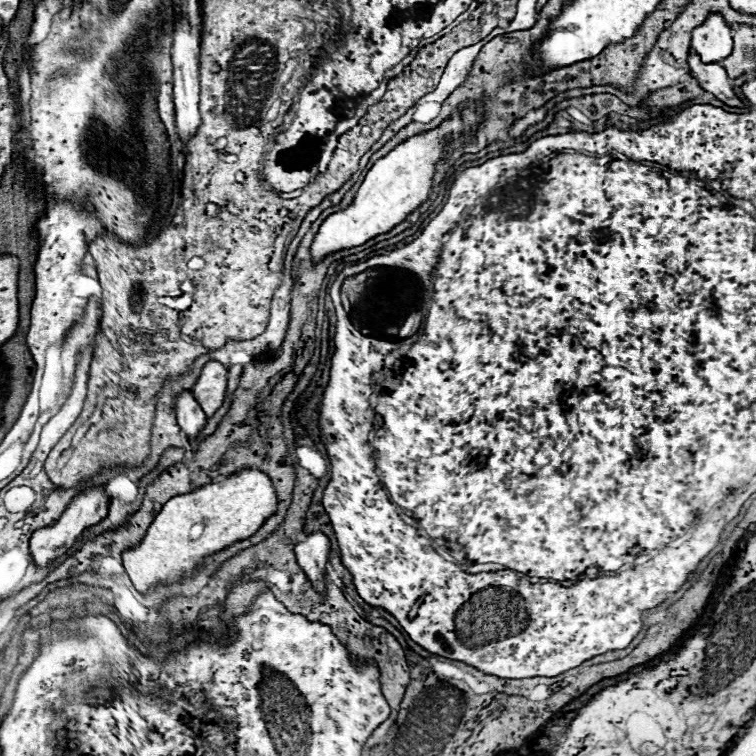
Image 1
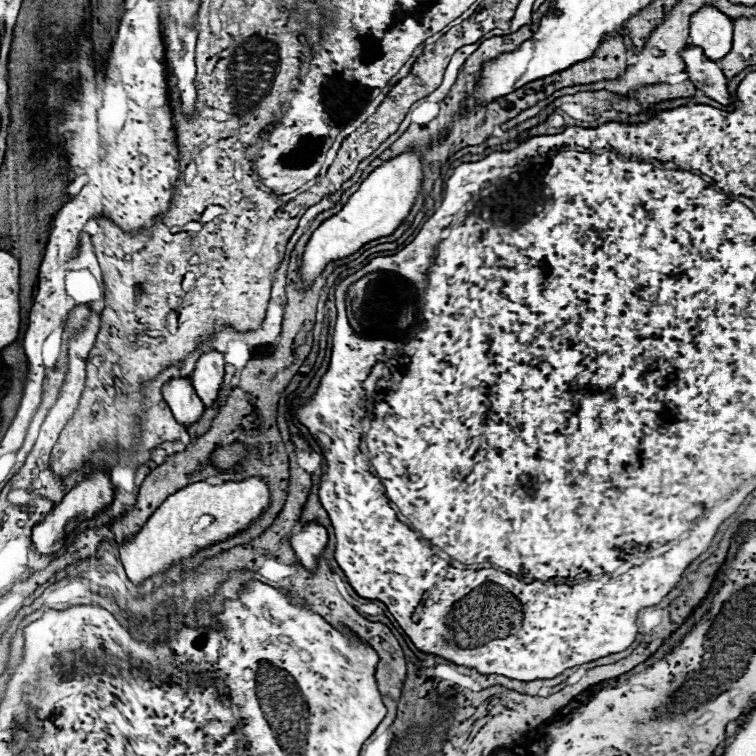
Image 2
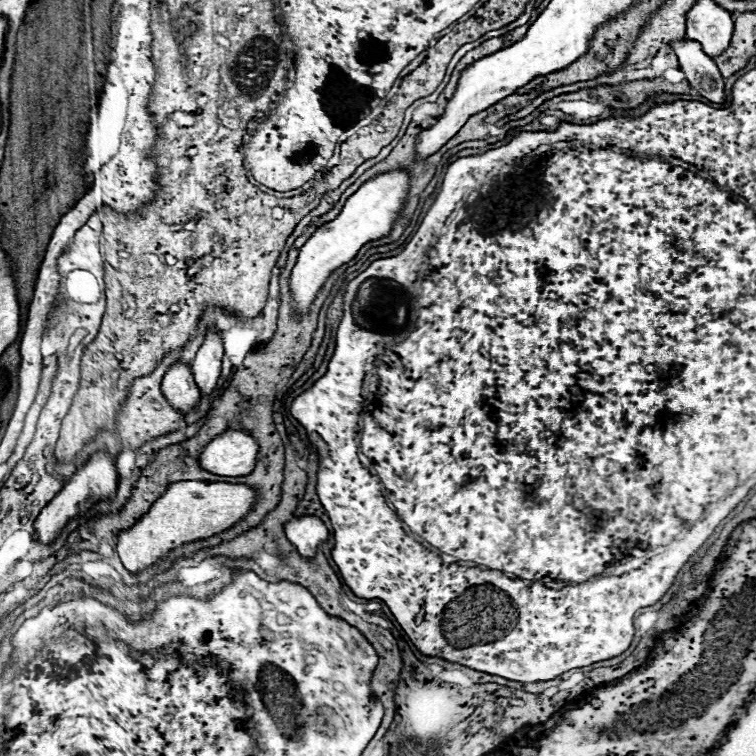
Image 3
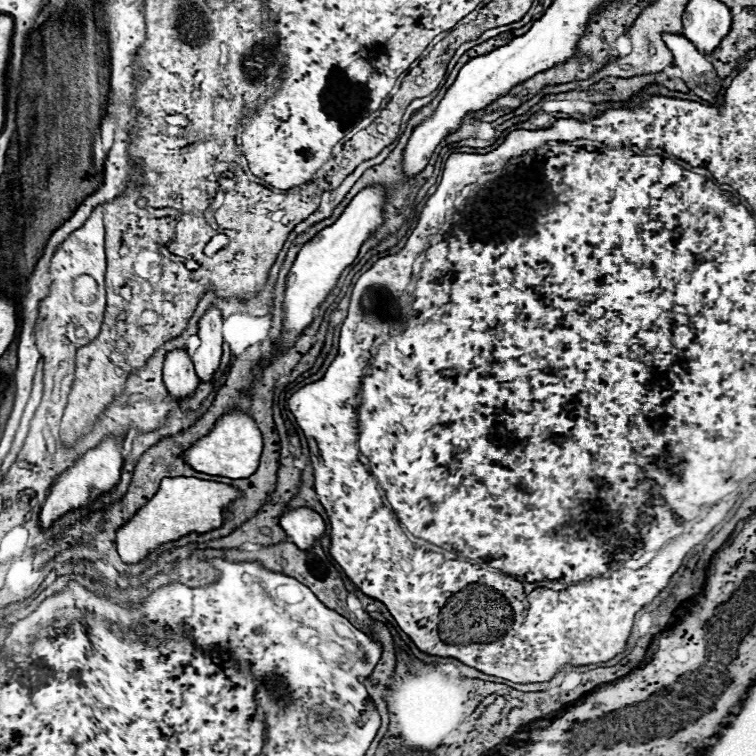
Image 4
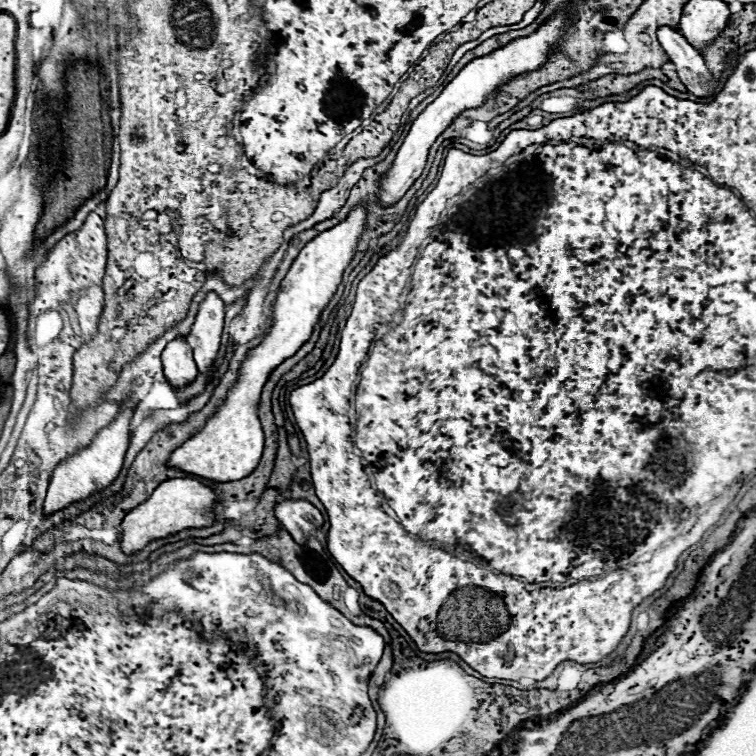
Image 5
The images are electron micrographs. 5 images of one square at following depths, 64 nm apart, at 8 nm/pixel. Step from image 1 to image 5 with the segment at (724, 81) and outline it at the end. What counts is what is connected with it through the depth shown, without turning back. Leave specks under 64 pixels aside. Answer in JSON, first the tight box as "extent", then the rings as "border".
{"extent":[656,26,714,98],"border":[[[660,26],[656,30],[656,36],[658,36],[658,42],[662,44],[664,52],[668,54],[670,62],[674,64],[678,78],[688,88],[688,92],[692,92],[694,96],[700,96],[700,98],[710,96],[714,92],[712,76],[710,76],[700,52],[696,48],[692,48],[686,42],[686,38],[670,26]]]}

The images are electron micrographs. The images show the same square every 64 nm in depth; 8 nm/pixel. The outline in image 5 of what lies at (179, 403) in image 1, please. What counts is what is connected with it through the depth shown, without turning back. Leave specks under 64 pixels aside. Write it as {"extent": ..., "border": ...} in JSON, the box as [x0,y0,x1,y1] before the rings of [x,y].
{"extent":[162,336,198,386],"border":[[[180,336],[168,342],[168,346],[164,348],[162,364],[164,364],[164,374],[172,386],[186,386],[198,374],[198,368],[192,358],[192,348],[186,342],[186,338]]]}

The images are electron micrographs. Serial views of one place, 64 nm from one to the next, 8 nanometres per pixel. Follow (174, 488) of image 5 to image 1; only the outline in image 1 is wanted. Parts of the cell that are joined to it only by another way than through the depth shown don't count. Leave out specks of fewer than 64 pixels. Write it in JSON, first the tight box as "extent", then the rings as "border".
{"extent":[122,470,276,594],"border":[[[242,470],[220,484],[204,484],[192,492],[178,494],[162,506],[144,538],[122,552],[124,568],[142,594],[158,582],[176,582],[182,576],[194,576],[204,556],[252,536],[276,512],[276,504],[270,478],[258,470]]]}

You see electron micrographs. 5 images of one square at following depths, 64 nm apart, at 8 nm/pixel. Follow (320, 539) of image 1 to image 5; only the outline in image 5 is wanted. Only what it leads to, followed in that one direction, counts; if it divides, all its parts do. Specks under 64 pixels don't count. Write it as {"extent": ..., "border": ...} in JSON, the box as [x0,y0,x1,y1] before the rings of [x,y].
{"extent":[274,498,322,544],"border":[[[284,498],[276,502],[274,514],[298,544],[304,544],[312,530],[322,526],[322,514],[318,508],[314,508],[308,500],[296,500],[296,498]]]}

